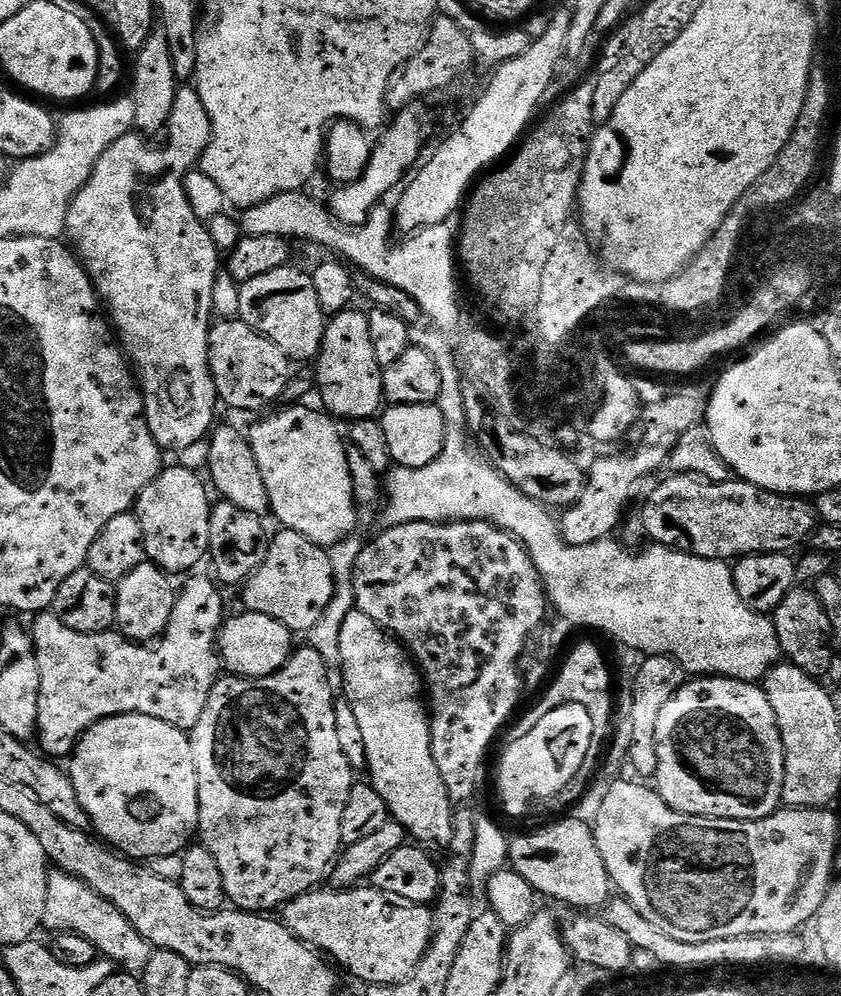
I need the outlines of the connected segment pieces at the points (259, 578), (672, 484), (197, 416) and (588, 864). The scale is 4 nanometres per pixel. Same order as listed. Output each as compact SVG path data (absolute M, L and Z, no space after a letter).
M284 528L271 537L262 566L244 581L242 591L247 611L270 614L293 634L307 634L324 617L326 606L330 606L330 598L336 593L328 552L302 534Z
M668 474L649 494L640 516L653 545L725 562L759 552L791 553L792 548L803 540L805 543L818 527L811 499L768 492L739 478L710 482L699 476L679 474Z
M177 87L174 110L168 119L167 128L162 133L164 141L161 144L155 144L152 141L155 139L144 134L129 134L118 138L118 142L114 142L114 146L110 146L98 158L90 178L84 183L82 190L76 193L76 197L72 199L66 225L67 239L70 241L80 263L87 270L89 278L92 279L92 284L96 287L101 301L106 305L111 327L118 337L118 343L125 357L134 365L134 375L141 392L144 394L144 416L148 420L150 434L154 434L161 450L168 451L169 448L172 454L179 454L182 450L186 450L186 446L194 446L194 442L205 439L211 433L214 421L217 419L215 416L216 408L218 409L218 397L210 370L210 362L208 361L208 329L214 323L212 291L216 277L222 268L222 252L216 248L215 242L211 240L211 235L208 233L208 224L194 214L190 202L187 201L186 190L183 189L184 179L188 172L199 165L200 155L204 152L211 137L210 116L206 114L206 106L202 106L202 98L198 98L195 87Z
M560 818L557 824L552 824L549 828L540 828L537 832L532 832L529 836L516 836L513 835L511 837L509 843L509 852L508 858L510 861L510 867L512 871L517 872L518 874L522 874L522 878L526 878L526 882L530 882L530 886L532 889L538 893L541 897L549 896L552 900L561 900L564 904L569 904L572 907L572 910L600 910L607 905L610 899L610 893L613 891L614 885L611 880L608 878L608 871L606 870L606 866L602 862L602 854L598 850L598 846L596 845L596 833L593 831L591 827L587 824L583 824L583 822L576 820L575 818L569 818L569 820L562 820L566 818Z

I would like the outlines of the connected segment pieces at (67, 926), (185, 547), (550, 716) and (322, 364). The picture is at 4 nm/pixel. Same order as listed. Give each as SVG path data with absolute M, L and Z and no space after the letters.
M52 870L46 887L48 893L43 927L49 928L49 933L77 932L82 938L94 942L101 957L109 956L128 970L143 970L146 962L150 962L154 949L146 942L146 938L142 938L142 934L138 934L138 930L134 930L134 926L130 926L126 914L90 890L90 886L86 886L78 877L69 872Z
M173 466L173 468L165 467L163 470L161 470L161 472L158 473L158 475L154 479L152 479L152 481L150 483L148 483L145 488L142 489L142 491L140 491L140 495L136 497L136 502L134 505L134 514L136 515L136 517L138 518L138 522L142 526L142 538L144 539L144 555L145 555L145 557L147 557L147 559L149 561L151 561L151 563L157 564L157 566L160 569L162 569L163 572L166 572L169 574L177 574L176 572L188 572L189 571L188 573L191 573L193 570L196 570L196 569L191 570L191 568L198 567L199 564L202 562L205 563L205 560L206 560L206 557L208 554L208 543L210 542L210 514L212 513L212 506L213 506L213 501L211 499L208 500L208 492L209 492L209 496L210 496L209 485L206 483L205 477L203 475L201 475L200 472L192 472L188 468L181 468L179 466Z
M568 704L551 710L530 734L512 740L500 756L500 773L496 776L505 814L520 816L535 800L547 802L570 783L588 755L592 734L594 725L588 711L581 705Z
M342 311L325 323L320 354L314 361L320 400L325 404L323 407L333 417L345 422L373 419L385 403L384 373L378 358L374 358L370 322L363 311L352 311Z

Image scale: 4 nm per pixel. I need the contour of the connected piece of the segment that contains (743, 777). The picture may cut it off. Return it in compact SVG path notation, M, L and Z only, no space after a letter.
M701 676L689 679L666 702L658 714L656 731L658 770L654 787L674 810L691 816L710 816L713 820L761 820L771 816L782 804L784 747L782 734L759 683L731 680L728 676Z

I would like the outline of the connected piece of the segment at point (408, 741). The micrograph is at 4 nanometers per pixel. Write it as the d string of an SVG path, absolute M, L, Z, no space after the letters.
M354 610L346 614L346 622L342 622L340 664L344 668L343 695L354 710L354 718L358 718L362 742L366 742L366 772L372 775L369 776L370 782L378 794L382 794L389 817L398 821L417 845L447 849L454 838L454 802L449 798L446 782L442 782L442 774L438 774L438 766L434 762L430 712L422 699L422 676L408 649L381 624L374 622L374 618Z

